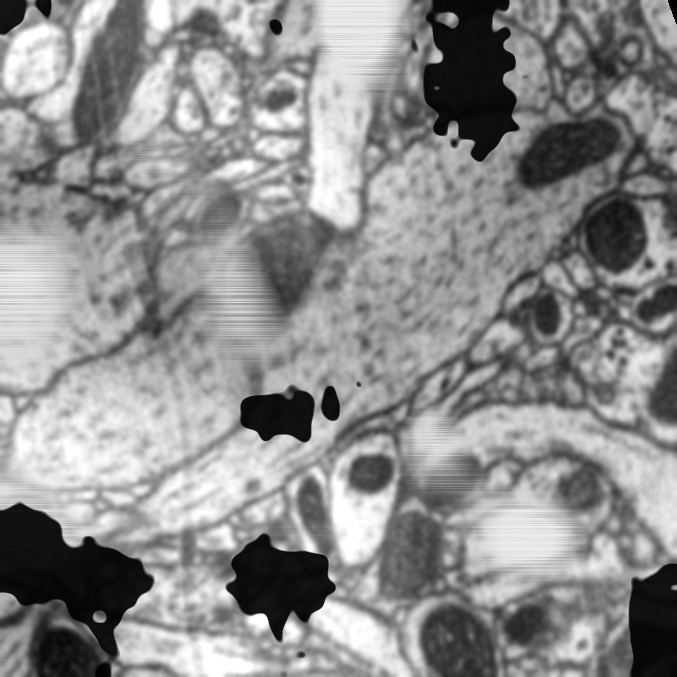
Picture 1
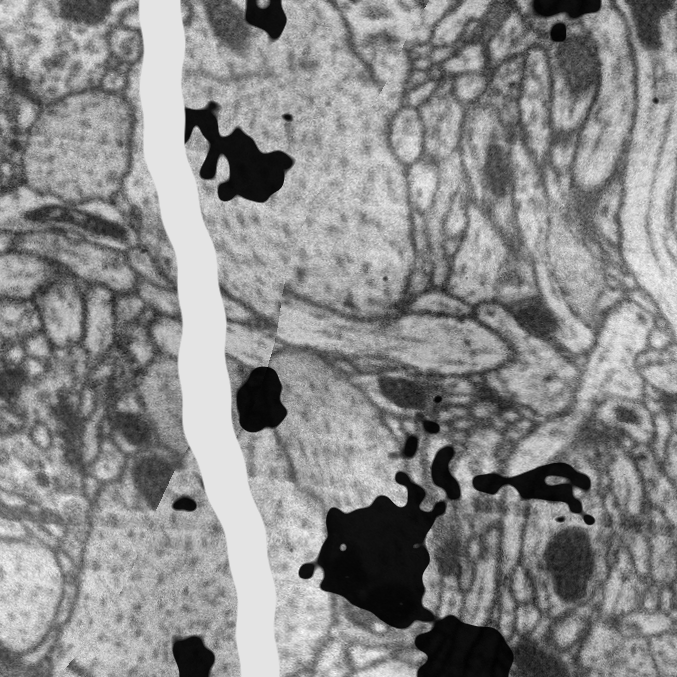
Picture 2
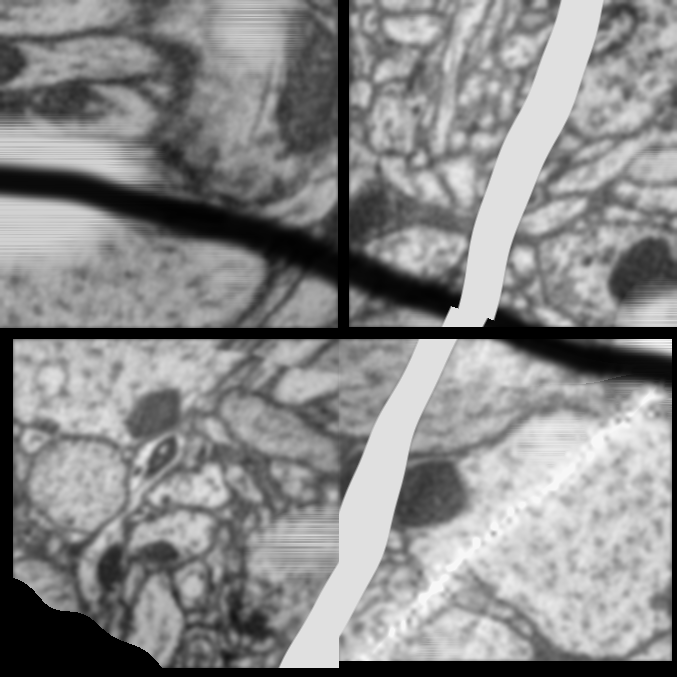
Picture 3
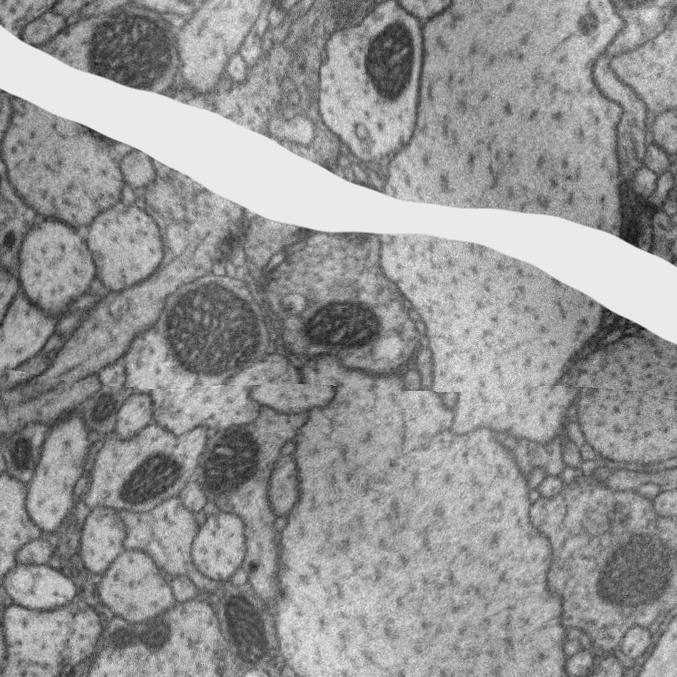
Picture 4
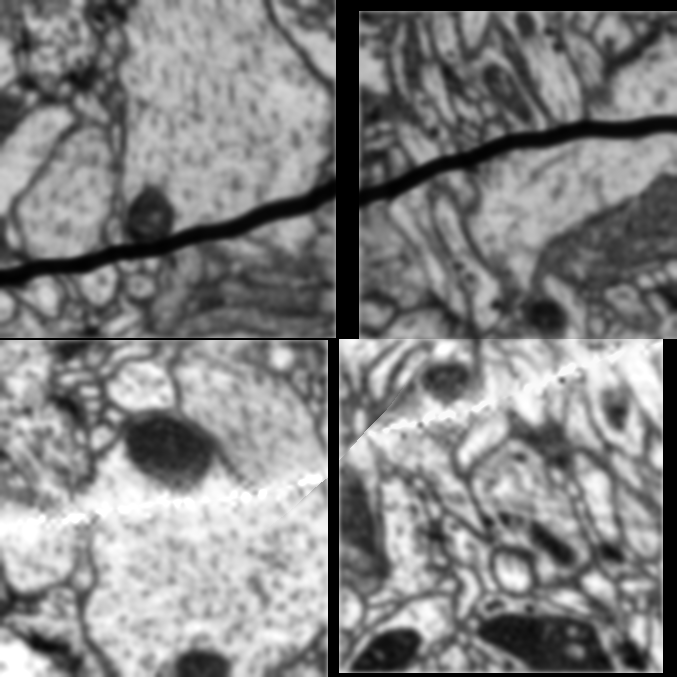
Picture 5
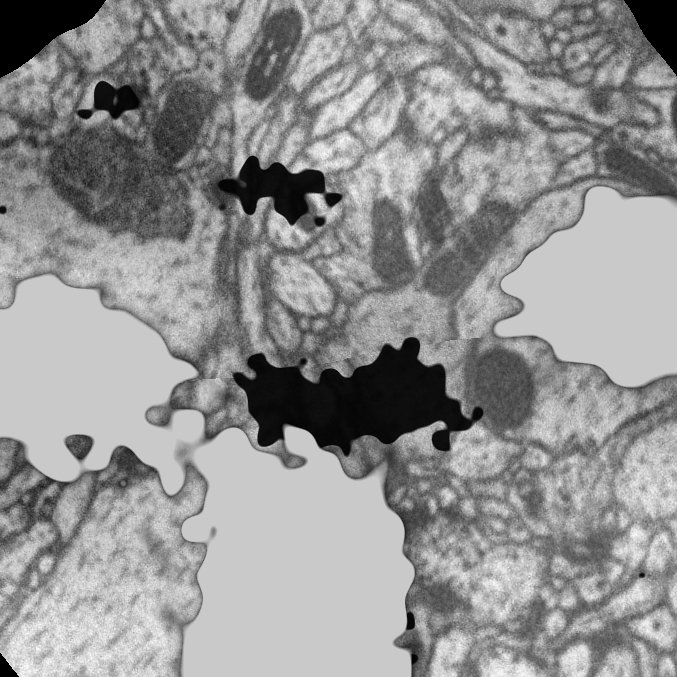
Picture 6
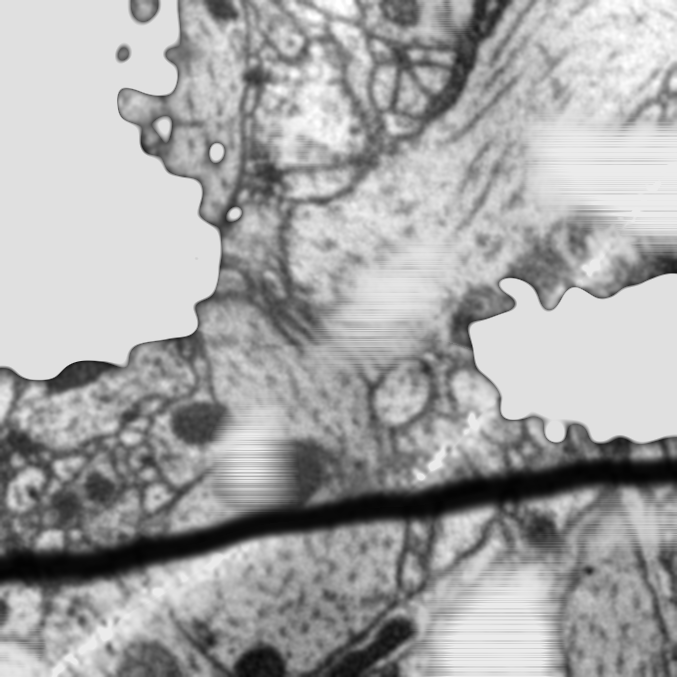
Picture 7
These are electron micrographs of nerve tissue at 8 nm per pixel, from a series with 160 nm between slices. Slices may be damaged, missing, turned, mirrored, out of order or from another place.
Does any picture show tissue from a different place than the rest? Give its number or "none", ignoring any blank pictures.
4

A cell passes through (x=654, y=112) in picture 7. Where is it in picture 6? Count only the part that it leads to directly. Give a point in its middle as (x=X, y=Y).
(x=1, y=127)

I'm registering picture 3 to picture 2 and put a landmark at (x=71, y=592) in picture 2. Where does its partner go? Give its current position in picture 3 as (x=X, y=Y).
(x=509, y=617)

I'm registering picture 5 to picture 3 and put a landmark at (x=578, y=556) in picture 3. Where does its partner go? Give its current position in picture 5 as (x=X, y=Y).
(x=173, y=594)

